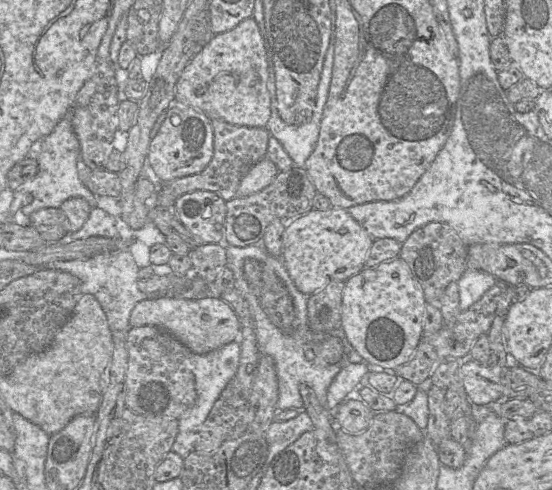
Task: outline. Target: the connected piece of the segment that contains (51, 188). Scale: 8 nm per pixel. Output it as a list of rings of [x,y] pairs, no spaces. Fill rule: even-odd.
[[[69,110],[49,135],[31,146],[27,157],[37,159],[38,172],[35,177],[23,183],[16,190],[20,190],[22,193],[29,192],[33,196],[32,202],[21,208],[22,213],[28,218],[32,212],[42,208],[60,208],[65,200],[74,197],[83,198],[92,208],[97,208],[94,194],[78,176],[77,162],[81,160],[80,143],[73,131]]]

